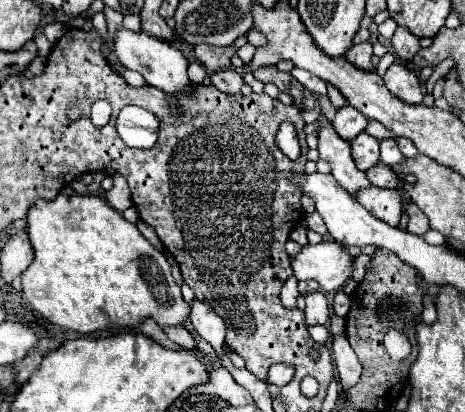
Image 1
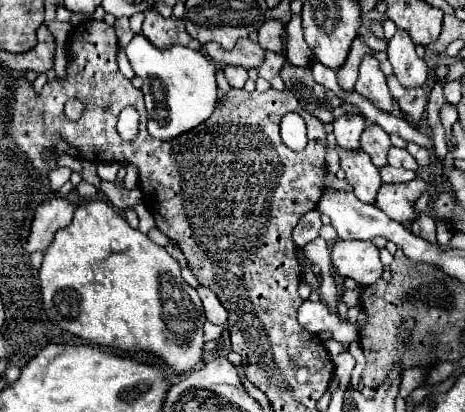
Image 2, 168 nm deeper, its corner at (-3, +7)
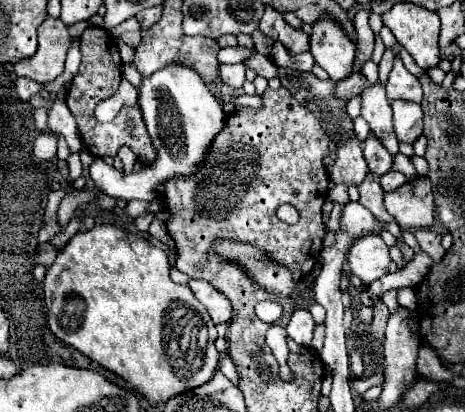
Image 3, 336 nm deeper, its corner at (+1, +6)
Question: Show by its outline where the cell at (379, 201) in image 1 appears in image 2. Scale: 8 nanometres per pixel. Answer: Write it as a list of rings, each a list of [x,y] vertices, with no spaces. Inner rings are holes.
[[[416,177],[410,183],[382,185],[376,197],[376,207],[398,223],[412,223],[418,217],[414,205],[424,193],[436,197],[434,183],[426,181],[424,177]]]

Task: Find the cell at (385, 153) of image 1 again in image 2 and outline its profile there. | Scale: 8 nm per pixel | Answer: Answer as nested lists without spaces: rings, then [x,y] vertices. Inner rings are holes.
[[[398,147],[390,149],[390,153],[388,153],[388,165],[392,165],[392,167],[404,167],[404,169],[410,169],[410,171],[418,169],[418,163],[414,161],[414,157],[406,149],[398,149]]]

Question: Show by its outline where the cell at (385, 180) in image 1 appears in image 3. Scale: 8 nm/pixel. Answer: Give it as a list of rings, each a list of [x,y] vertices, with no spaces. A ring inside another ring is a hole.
[[[394,170],[386,172],[384,176],[380,176],[380,186],[384,188],[384,192],[392,192],[392,190],[396,190],[396,188],[402,186],[404,182],[406,182],[406,176],[400,174],[400,172],[394,172]]]

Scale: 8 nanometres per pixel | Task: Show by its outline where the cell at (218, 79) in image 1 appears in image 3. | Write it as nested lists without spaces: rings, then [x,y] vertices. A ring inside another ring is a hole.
[[[224,64],[220,66],[220,78],[224,84],[232,86],[232,88],[242,88],[244,84],[244,72],[246,72],[246,66],[244,64]]]

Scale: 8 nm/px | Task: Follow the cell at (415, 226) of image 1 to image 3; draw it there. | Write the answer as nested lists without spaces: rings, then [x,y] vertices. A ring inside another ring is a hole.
[[[414,230],[414,236],[416,236],[416,240],[418,240],[418,244],[420,244],[420,248],[426,252],[426,254],[430,254],[430,258],[434,260],[434,262],[438,262],[442,256],[444,256],[444,248],[440,246],[440,236],[436,234],[436,232],[432,232],[432,230]]]

